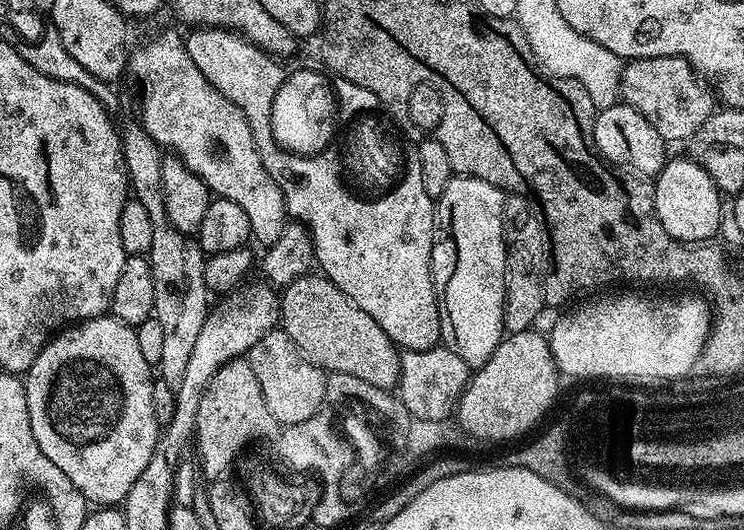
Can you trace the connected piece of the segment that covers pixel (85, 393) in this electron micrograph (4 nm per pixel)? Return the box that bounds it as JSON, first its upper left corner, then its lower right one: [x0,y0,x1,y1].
[24,314,158,506]

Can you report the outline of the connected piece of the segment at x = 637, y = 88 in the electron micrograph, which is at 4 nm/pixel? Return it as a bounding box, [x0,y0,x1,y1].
[621,56,716,142]

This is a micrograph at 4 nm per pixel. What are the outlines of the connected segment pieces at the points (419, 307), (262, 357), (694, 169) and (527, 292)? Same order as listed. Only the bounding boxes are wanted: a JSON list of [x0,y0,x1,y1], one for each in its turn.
[[184,27,441,352],[246,330,326,426],[655,158,722,244],[504,194,552,333]]

